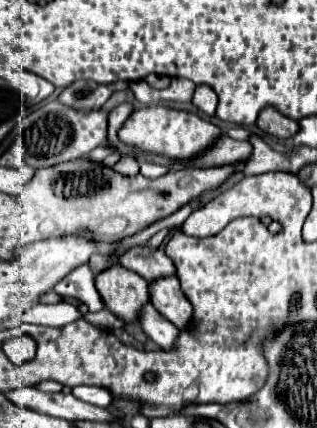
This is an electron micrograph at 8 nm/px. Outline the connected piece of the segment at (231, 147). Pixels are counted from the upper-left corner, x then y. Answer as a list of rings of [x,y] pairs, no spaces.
[[[223,135],[209,151],[201,157],[193,159],[189,165],[193,167],[219,167],[219,165],[237,165],[245,163],[253,153],[253,145],[249,141],[235,141]]]

